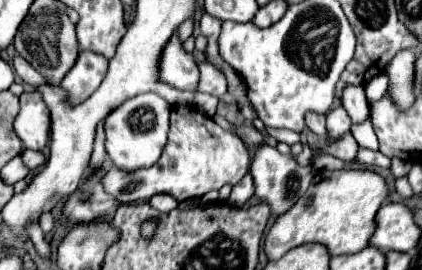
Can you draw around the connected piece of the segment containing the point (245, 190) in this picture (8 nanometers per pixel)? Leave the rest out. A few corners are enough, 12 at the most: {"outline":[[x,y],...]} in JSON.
{"outline":[[250,174],[232,186],[228,202],[244,206],[254,196]]}

